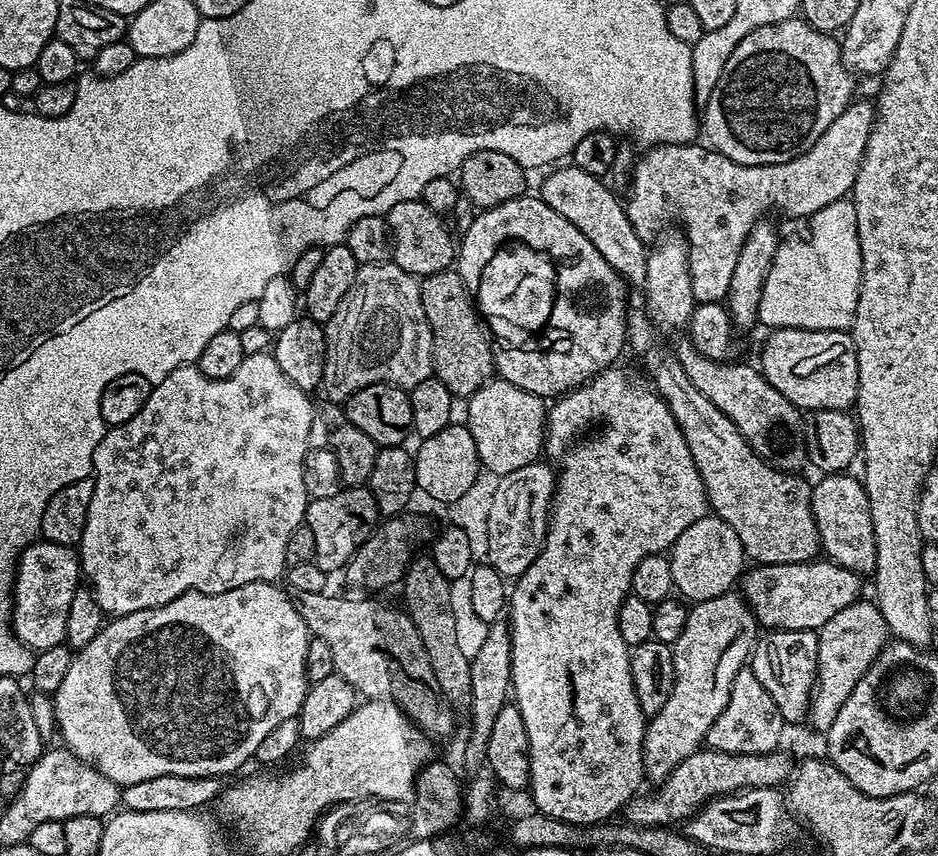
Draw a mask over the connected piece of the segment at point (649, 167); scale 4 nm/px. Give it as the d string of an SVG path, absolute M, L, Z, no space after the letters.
M853 99L848 108L810 146L808 152L795 156L790 162L777 164L739 164L722 154L712 151L699 143L657 144L649 147L644 157L635 161L631 169L632 201L627 201L628 216L632 220L638 238L645 242L657 239L665 231L664 223L677 216L684 223L682 235L688 241L688 265L690 282L694 286L694 298L701 304L719 304L730 290L730 278L734 278L734 266L738 266L738 256L750 230L759 220L765 219L771 208L781 208L788 216L812 217L815 212L845 199L851 193L862 166L866 142L872 133L872 123L876 121L873 101Z

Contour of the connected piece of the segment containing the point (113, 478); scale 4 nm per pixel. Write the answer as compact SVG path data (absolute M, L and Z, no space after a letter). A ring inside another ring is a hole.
M267 351L245 356L242 366L238 366L238 370L234 370L234 374L230 374L230 378L226 378L225 380L211 380L202 375L199 368L185 366L174 370L162 383L153 387L150 398L146 398L146 406L142 406L142 410L138 410L138 414L134 414L134 418L130 418L128 424L118 424L109 427L107 429L108 433L105 431L99 437L101 440L97 439L95 441L96 449L91 458L92 476L94 477L94 498L90 498L90 510L86 518L86 530L82 534L78 545L78 555L80 557L80 571L83 579L90 585L92 594L104 614L112 618L125 616L126 614L134 614L138 610L166 606L168 602L174 602L174 598L178 598L187 592L222 594L226 590L234 590L238 586L246 586L250 582L258 582L259 580L276 582L279 581L279 576L281 579L285 575L286 565L284 559L286 558L286 542L290 539L290 534L294 534L296 527L305 523L308 501L310 499L306 490L306 478L304 477L304 459L306 458L306 446L310 442L310 422L312 421L314 411L314 400L312 399L313 397L309 393L304 392L298 386L294 386L294 382L290 382L290 378L286 378L286 374L282 374L282 366L278 366L275 355L269 354Z

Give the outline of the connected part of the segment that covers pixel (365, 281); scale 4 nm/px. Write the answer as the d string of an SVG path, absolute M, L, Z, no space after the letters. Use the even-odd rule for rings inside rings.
M364 262L356 271L354 286L346 290L346 298L334 310L334 318L324 325L326 358L324 359L325 392L331 403L343 405L358 390L371 384L393 384L411 390L418 382L429 379L432 370L432 331L420 297L420 280L402 270L395 262Z

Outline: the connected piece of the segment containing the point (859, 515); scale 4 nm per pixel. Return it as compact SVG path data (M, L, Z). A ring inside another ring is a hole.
M824 474L819 477L821 479L820 481L815 481L812 489L812 513L816 519L816 525L818 526L818 532L820 534L820 547L823 555L831 560L833 564L839 564L841 568L845 568L857 574L865 574L864 572L872 574L876 571L876 535L874 534L874 522L870 518L870 502L868 501L868 495L866 494L863 483L861 483L857 477L855 480L854 477L848 475L852 474Z

